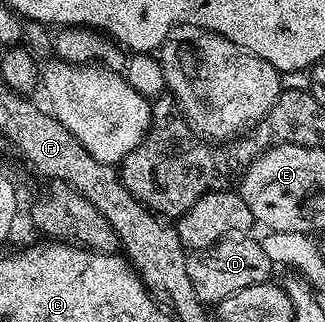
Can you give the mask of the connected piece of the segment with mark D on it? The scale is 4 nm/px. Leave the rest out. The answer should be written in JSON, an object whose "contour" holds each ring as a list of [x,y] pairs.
{"contour":[[[234,235],[230,236],[226,239],[220,239],[218,242],[214,244],[214,246],[207,248],[205,251],[196,251],[192,252],[191,254],[188,254],[187,256],[187,263],[186,263],[186,272],[189,273],[189,279],[191,280],[193,284],[194,292],[197,293],[197,297],[199,300],[201,300],[202,303],[205,305],[217,305],[221,300],[228,299],[229,296],[232,296],[233,293],[240,292],[241,289],[249,288],[250,285],[255,285],[259,283],[264,283],[270,278],[270,271],[273,271],[273,265],[269,261],[268,257],[265,256],[265,251],[262,247],[262,244],[258,240],[251,240],[247,239],[251,238],[245,235]]]}

